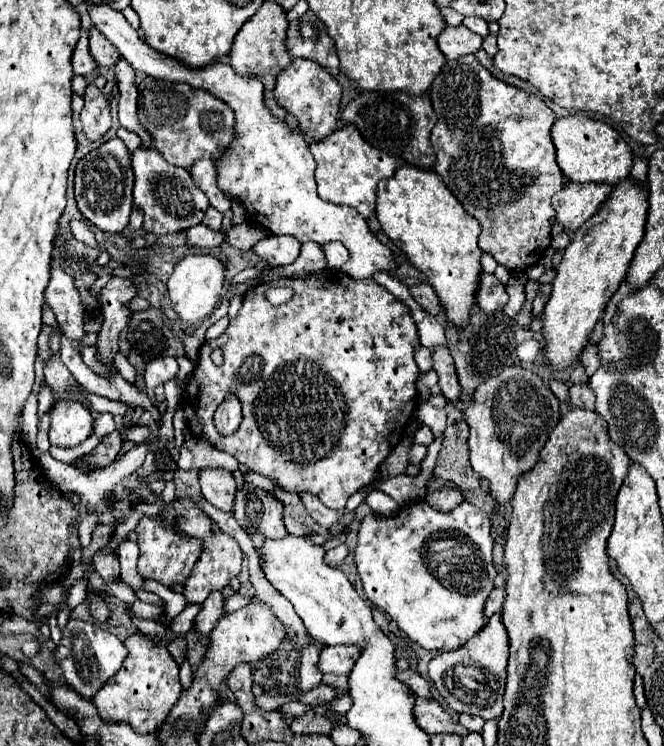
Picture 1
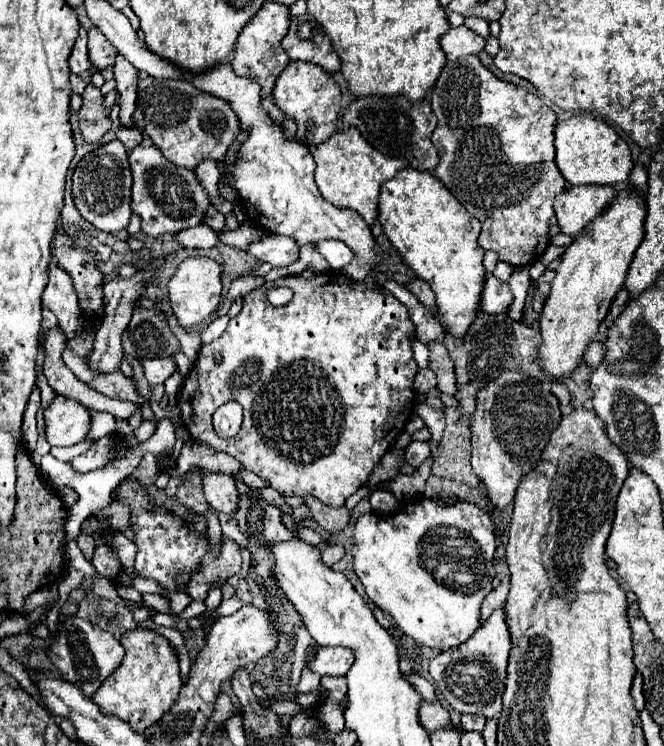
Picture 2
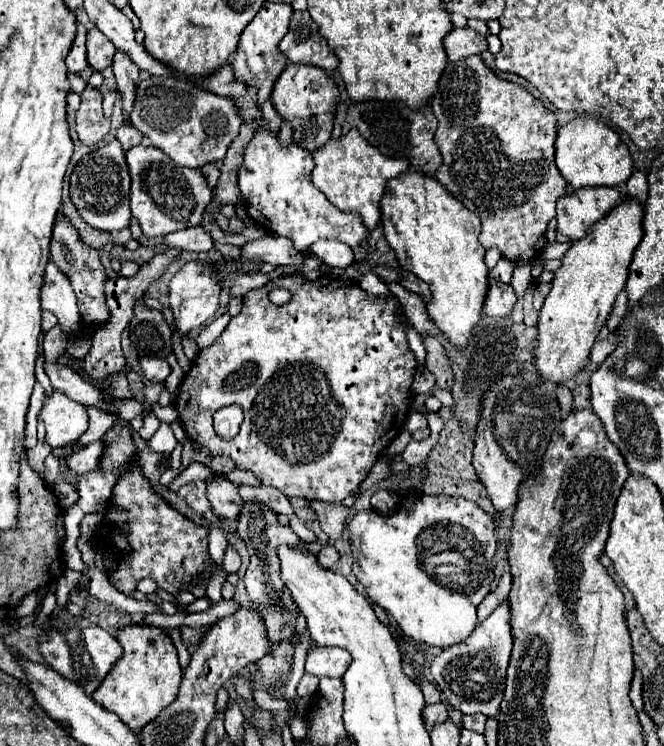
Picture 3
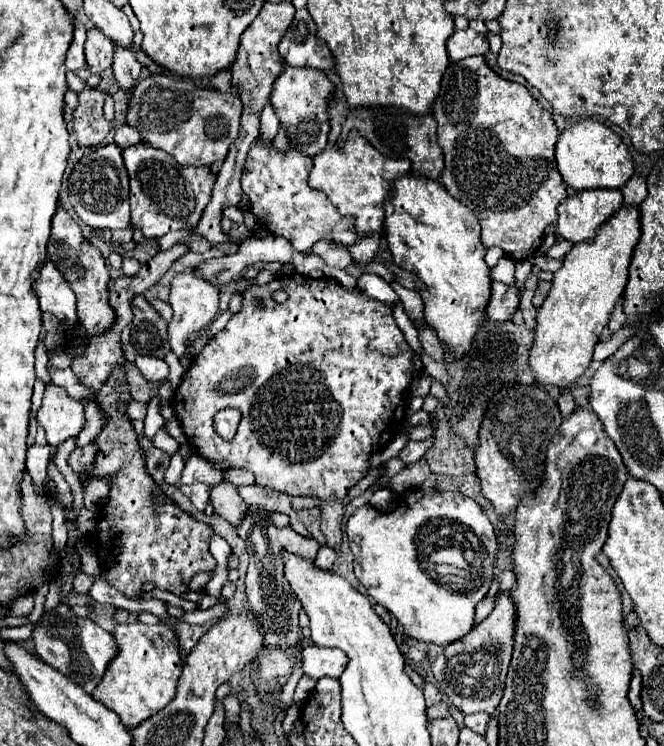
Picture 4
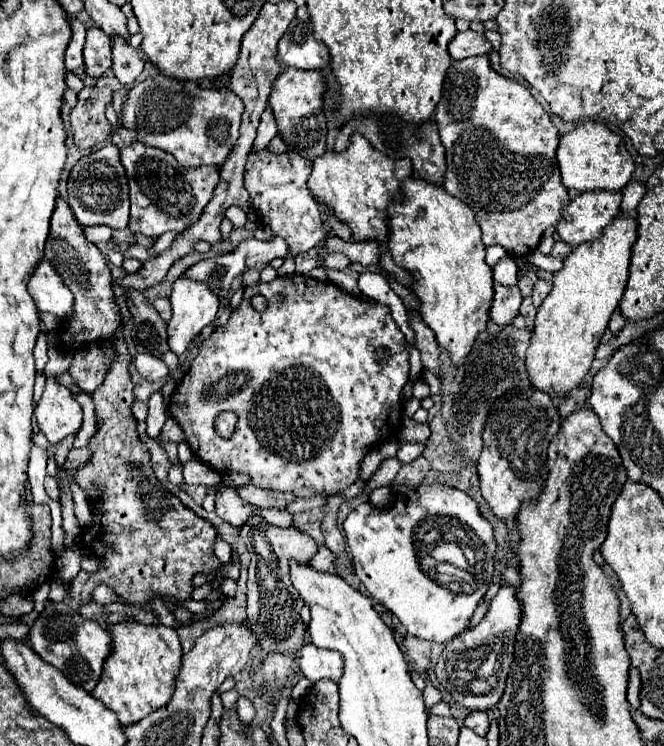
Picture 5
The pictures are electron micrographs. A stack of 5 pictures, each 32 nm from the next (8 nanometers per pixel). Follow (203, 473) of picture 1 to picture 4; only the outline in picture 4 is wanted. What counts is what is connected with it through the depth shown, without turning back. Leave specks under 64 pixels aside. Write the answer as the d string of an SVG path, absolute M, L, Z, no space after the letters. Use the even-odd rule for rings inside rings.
M220 482L210 488L210 500L214 504L214 512L228 520L232 526L238 526L244 520L244 514L248 512L248 506L238 496L236 486L228 482Z

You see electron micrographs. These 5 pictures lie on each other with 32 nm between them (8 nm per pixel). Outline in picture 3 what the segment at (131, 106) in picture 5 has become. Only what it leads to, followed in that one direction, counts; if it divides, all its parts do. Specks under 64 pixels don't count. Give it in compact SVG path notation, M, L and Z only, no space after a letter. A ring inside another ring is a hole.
M182 74L150 76L142 80L136 86L134 110L130 112L130 124L138 128L152 146L166 152L178 166L186 168L222 162L228 146L238 136L240 122L234 98L204 90Z

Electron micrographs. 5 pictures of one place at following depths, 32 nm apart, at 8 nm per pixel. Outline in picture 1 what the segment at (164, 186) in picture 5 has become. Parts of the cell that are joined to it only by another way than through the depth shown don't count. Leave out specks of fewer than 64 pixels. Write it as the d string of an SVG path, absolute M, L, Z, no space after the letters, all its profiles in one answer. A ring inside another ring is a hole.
M152 146L136 148L132 154L132 170L134 170L134 208L144 214L142 228L148 234L172 234L188 230L202 222L204 212L208 210L206 194L194 184L192 174L186 168L170 166L164 156Z

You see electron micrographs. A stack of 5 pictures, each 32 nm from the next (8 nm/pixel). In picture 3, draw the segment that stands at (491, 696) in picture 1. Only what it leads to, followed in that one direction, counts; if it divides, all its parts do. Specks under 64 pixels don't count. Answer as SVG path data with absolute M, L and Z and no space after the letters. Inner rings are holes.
M504 600L500 606L480 622L474 632L460 644L446 648L430 664L432 678L438 690L448 698L448 702L462 714L486 714L496 716L504 694L506 668L512 652L512 626L510 626L510 602Z

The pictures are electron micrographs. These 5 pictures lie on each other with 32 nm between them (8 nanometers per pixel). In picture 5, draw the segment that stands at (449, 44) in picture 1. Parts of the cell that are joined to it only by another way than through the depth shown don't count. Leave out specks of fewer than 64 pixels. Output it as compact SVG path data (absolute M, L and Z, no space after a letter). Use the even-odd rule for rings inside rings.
M466 30L466 32L456 34L456 38L448 46L448 52L454 60L464 60L464 58L470 58L470 56L490 54L492 44L482 34L474 32L474 30Z

